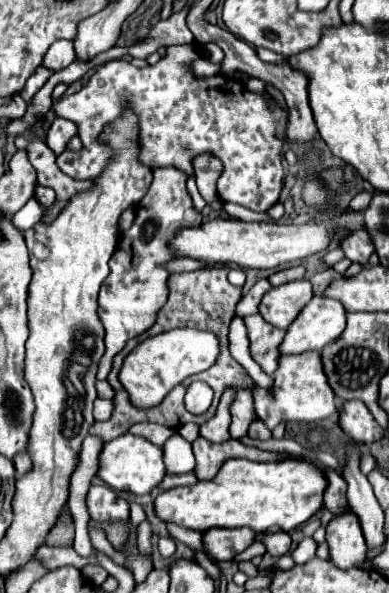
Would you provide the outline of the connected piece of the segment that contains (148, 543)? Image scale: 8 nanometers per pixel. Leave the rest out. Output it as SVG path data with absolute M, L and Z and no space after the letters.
M142 521L138 525L138 547L140 547L140 555L152 555L152 527L150 521Z

